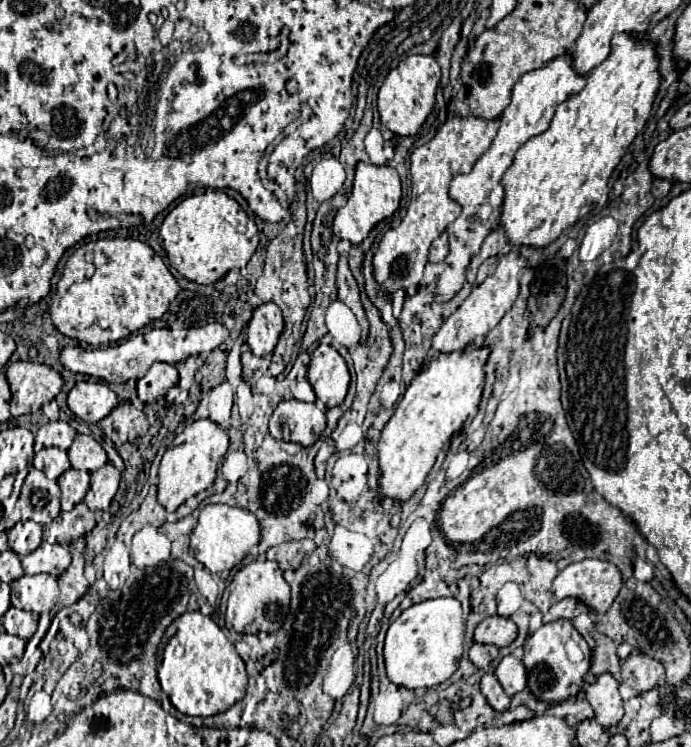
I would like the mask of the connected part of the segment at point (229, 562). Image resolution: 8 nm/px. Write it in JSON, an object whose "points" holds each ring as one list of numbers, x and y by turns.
{"points":[[208,504,198,516,198,524,190,536,190,554,210,572,222,572,238,566,242,558,260,542,260,526,254,514,238,506]]}

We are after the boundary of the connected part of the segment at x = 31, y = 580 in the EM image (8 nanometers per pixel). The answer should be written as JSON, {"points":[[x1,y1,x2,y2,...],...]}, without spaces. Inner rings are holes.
{"points":[[24,574,22,578,10,584,10,590,12,590,12,606,34,614,50,612,60,594,56,578,50,574,36,576]]}

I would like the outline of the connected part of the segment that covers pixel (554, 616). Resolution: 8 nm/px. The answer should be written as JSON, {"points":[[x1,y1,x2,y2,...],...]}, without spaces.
{"points":[[564,598,560,602,554,604,554,608,548,610,548,614,544,614,544,622,554,622,560,618,574,618,574,612,590,612,590,608,586,604,582,604,578,598]]}

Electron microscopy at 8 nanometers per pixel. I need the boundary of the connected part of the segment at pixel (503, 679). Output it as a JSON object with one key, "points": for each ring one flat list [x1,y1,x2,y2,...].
{"points":[[508,654,500,660,494,674,508,696,514,696,516,692,522,692,526,688,526,668,524,668,522,660,518,660,512,654]]}

